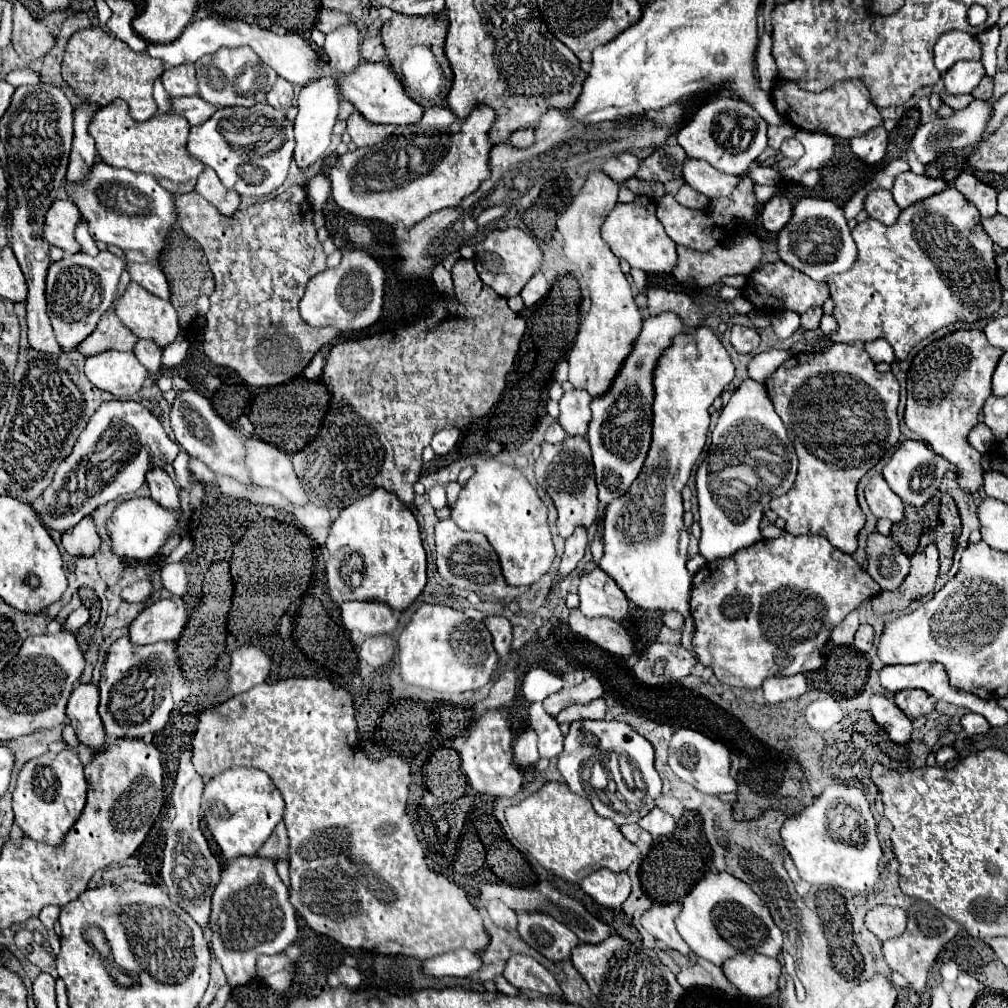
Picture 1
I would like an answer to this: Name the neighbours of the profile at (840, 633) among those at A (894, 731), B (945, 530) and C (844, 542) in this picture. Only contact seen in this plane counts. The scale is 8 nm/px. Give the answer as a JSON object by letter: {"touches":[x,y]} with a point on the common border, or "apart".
{"A":"apart","B":"apart","C":"apart"}

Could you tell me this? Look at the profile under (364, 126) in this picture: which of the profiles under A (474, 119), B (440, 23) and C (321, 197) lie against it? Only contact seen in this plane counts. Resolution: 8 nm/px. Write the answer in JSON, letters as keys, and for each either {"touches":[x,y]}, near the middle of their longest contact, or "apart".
{"A":{"touches":[378,143]},"B":"apart","C":"apart"}

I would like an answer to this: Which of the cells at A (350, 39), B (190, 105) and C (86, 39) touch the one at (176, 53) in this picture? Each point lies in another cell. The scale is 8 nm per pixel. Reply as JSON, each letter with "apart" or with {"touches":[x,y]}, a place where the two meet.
{"A":{"touches":[327,62]},"B":"apart","C":{"touches":[155,57]}}

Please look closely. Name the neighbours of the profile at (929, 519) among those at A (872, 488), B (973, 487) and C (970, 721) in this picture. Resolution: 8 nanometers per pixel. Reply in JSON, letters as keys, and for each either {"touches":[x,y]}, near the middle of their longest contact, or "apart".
{"A":{"touches":[903,515]},"B":"apart","C":"apart"}

